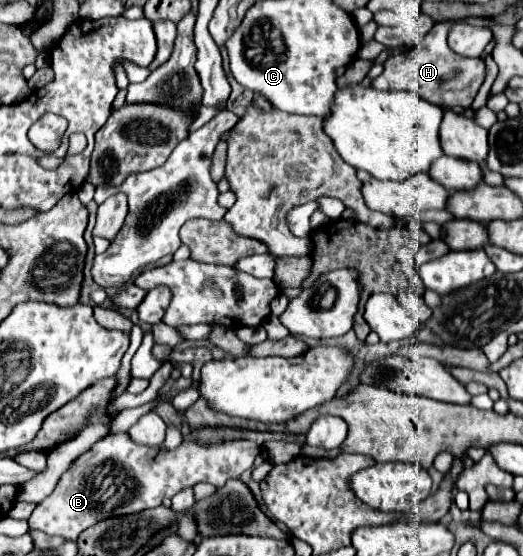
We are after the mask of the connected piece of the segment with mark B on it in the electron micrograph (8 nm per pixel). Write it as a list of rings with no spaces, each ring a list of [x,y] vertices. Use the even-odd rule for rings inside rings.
[[[109,433],[71,463],[71,467],[57,481],[53,493],[35,507],[27,523],[31,529],[39,529],[47,535],[77,539],[85,529],[103,519],[133,515],[145,509],[159,507],[165,497],[173,497],[181,489],[193,487],[201,481],[223,487],[227,479],[241,477],[243,471],[253,467],[253,455],[259,455],[259,447],[247,439],[221,441],[211,445],[183,441],[175,451],[167,451],[163,445],[137,445],[127,433]],[[117,477],[125,477],[123,483],[127,489],[127,501],[109,511],[105,509],[105,503],[107,497],[113,493],[111,487],[119,483]]]

